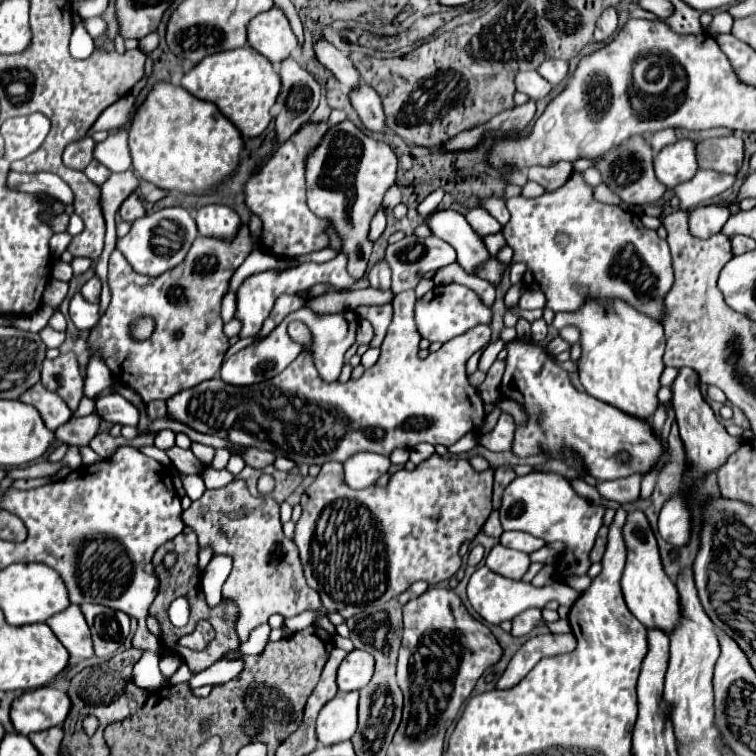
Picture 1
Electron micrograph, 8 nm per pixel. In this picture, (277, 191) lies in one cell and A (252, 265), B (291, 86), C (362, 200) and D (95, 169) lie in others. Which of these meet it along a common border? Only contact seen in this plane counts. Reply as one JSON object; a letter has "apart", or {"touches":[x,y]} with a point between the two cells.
{"A":{"touches":[273,255]},"B":{"touches":[297,128]},"C":{"touches":[306,183]},"D":"apart"}

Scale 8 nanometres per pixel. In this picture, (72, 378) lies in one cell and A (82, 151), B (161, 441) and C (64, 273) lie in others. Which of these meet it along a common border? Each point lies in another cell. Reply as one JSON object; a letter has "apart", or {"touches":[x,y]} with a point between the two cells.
{"A":"apart","B":"apart","C":"apart"}

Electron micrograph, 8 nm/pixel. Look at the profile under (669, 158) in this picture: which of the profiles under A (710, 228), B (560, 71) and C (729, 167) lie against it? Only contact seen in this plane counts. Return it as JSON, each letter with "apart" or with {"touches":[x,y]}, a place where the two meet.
{"A":"apart","B":"apart","C":{"touches":[695,156]}}

